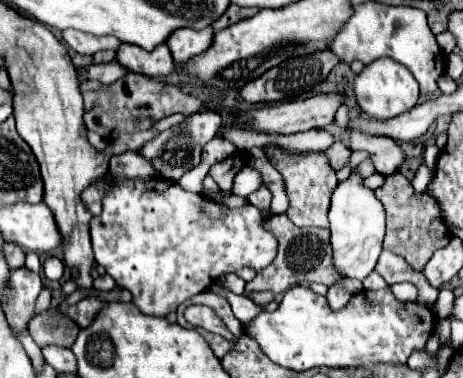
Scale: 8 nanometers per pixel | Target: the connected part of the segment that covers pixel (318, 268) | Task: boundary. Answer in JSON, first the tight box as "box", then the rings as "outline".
{"box":[245,215,343,295],"outline":[[[271,215],[265,221],[265,227],[269,227],[269,231],[277,233],[279,253],[277,253],[277,259],[265,271],[259,271],[255,275],[255,279],[247,283],[247,287],[245,287],[247,293],[249,291],[271,291],[273,295],[279,295],[279,293],[285,293],[287,289],[291,289],[293,285],[299,285],[303,281],[323,283],[323,285],[329,287],[329,285],[343,279],[341,273],[333,265],[329,229],[303,229],[303,227],[297,227],[289,221],[287,215]]]}

